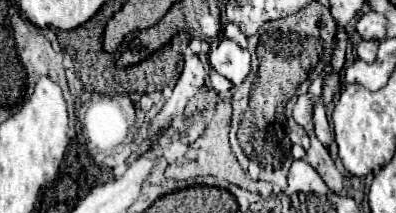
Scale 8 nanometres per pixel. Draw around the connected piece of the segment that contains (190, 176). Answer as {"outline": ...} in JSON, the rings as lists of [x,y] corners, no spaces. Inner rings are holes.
{"outline":[[[225,100],[225,102],[217,104],[215,114],[213,114],[211,122],[207,124],[207,130],[191,146],[187,143],[183,144],[182,140],[165,140],[163,142],[163,150],[157,152],[157,166],[155,166],[155,170],[145,180],[149,180],[149,178],[153,182],[157,182],[161,178],[173,180],[173,182],[176,182],[175,180],[186,180],[184,182],[187,182],[187,186],[207,185],[223,188],[228,191],[231,185],[237,184],[239,188],[245,188],[245,190],[253,192],[255,190],[255,182],[239,166],[239,162],[237,162],[237,158],[235,158],[235,154],[233,154],[233,150],[229,146],[229,126],[231,126],[231,102]],[[160,170],[164,170],[164,174]]]}

